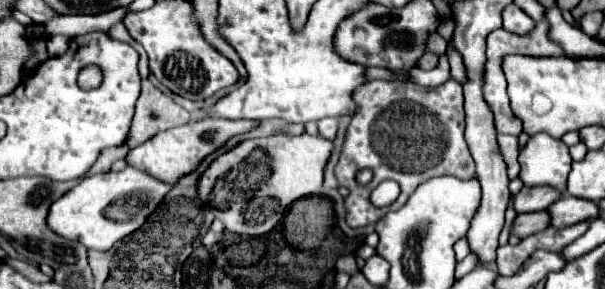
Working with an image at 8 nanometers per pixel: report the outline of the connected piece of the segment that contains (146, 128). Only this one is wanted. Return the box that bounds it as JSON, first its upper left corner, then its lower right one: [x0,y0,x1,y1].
[127,79,191,149]

